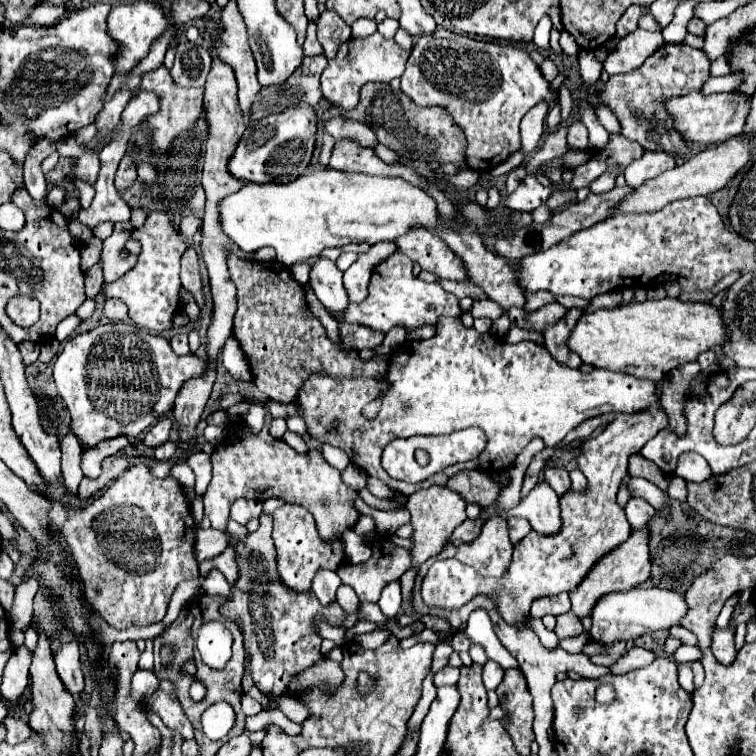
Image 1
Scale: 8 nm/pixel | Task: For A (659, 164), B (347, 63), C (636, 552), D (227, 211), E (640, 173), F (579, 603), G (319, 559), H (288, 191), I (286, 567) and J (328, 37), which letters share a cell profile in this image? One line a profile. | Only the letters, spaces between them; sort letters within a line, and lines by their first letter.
A E
B
C F
D H
G I
J

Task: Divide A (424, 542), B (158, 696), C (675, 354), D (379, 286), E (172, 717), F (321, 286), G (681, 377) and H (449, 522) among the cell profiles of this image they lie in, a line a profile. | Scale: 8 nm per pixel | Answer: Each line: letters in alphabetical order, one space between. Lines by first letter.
A H
B E
C
D
F
G

